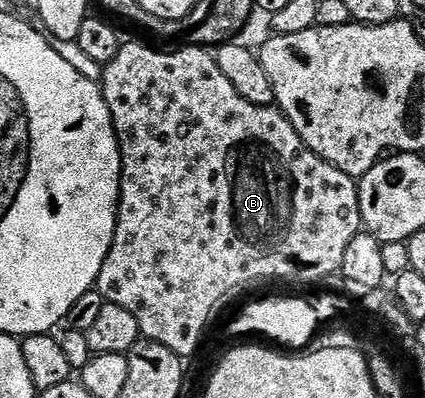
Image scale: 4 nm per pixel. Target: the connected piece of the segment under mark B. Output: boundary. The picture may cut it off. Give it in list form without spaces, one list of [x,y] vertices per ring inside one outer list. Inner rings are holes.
[[[126,42],[123,43],[122,48],[116,54],[116,58],[112,58],[112,62],[103,67],[100,87],[104,102],[108,102],[108,110],[112,114],[112,122],[118,135],[118,145],[122,155],[122,185],[120,186],[120,198],[118,199],[118,224],[114,227],[114,237],[112,238],[112,246],[108,250],[108,258],[104,258],[104,266],[100,266],[96,290],[105,298],[106,303],[124,306],[124,310],[131,312],[135,316],[136,322],[140,322],[140,330],[145,339],[160,342],[160,346],[168,346],[168,350],[172,350],[176,355],[189,358],[201,346],[202,335],[205,334],[206,327],[209,326],[210,319],[213,318],[214,311],[218,308],[218,303],[225,298],[226,288],[238,288],[241,284],[252,283],[253,280],[322,280],[325,276],[332,275],[333,272],[335,275],[344,262],[344,250],[348,250],[348,242],[352,242],[352,238],[356,238],[356,234],[363,231],[363,227],[362,215],[360,214],[360,198],[358,197],[358,180],[353,176],[344,174],[344,170],[340,170],[318,157],[302,141],[300,134],[292,126],[292,122],[277,107],[256,106],[252,102],[248,102],[248,98],[240,98],[240,94],[236,94],[236,86],[232,86],[232,82],[228,82],[228,78],[224,78],[220,66],[214,61],[213,51],[202,46],[185,47],[180,49],[179,52],[156,52],[146,44],[130,44],[130,42]]]

